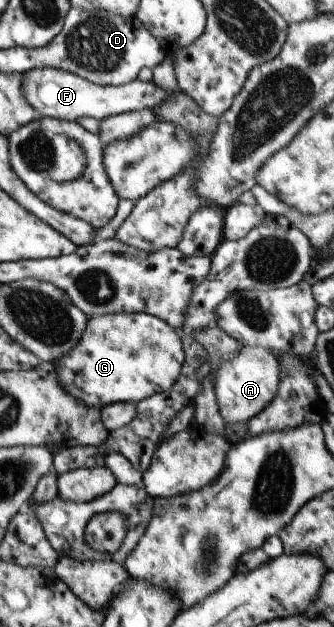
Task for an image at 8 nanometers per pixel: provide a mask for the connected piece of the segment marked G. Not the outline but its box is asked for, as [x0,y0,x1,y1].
[54,314,185,406]

